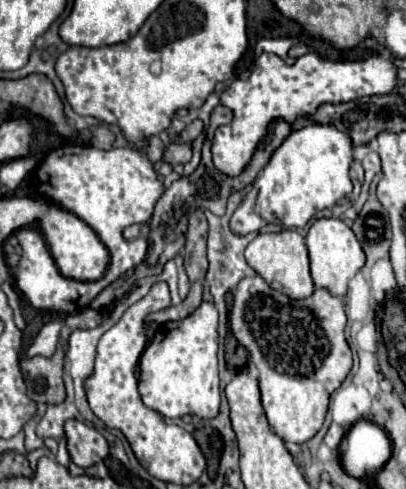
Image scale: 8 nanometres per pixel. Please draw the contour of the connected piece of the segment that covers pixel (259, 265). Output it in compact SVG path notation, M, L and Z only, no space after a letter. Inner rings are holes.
M281 230L277 234L257 234L257 238L245 248L245 260L271 288L277 288L277 292L285 292L293 300L303 300L315 290L309 274L309 254L305 238L295 230Z

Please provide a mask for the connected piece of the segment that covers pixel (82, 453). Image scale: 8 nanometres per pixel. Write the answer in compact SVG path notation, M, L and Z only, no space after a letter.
M67 420L63 430L67 438L67 452L77 466L89 468L109 454L107 440L95 428L79 420Z

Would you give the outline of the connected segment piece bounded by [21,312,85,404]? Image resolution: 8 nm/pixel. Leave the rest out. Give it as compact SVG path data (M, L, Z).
M85 312L79 316L67 316L61 330L57 352L51 358L35 356L21 360L21 372L27 386L27 396L37 404L61 404L65 400L63 386L63 358L67 354L67 338L73 330L85 326Z

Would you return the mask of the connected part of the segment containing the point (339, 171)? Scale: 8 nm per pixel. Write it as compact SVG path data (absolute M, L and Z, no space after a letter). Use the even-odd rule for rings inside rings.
M307 124L299 130L293 130L273 152L265 168L261 170L261 176L255 178L251 184L251 190L245 196L245 204L241 202L239 208L231 216L231 232L237 236L245 236L249 232L257 232L263 226L263 220L267 224L279 224L283 228L301 228L305 226L319 210L331 208L337 200L347 196L353 188L349 178L349 166L353 162L353 144L351 138L337 130L335 126L319 126L319 124Z

